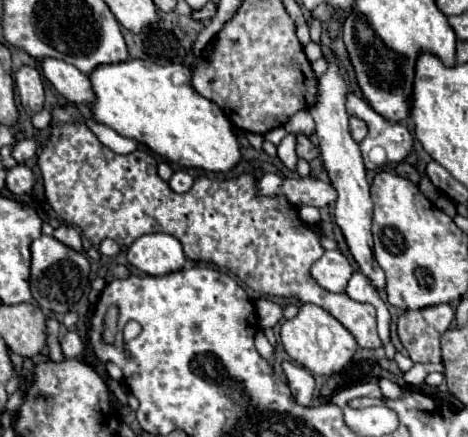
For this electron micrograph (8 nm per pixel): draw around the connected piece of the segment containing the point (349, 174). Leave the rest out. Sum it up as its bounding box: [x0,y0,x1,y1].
[309,55,387,289]

